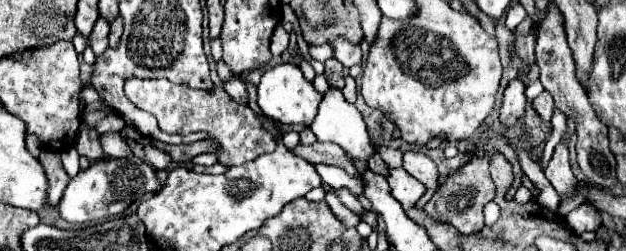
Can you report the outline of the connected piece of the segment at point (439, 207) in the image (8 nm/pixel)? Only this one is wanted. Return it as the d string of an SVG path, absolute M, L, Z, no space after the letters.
M491 134L489 142L483 148L485 148L483 158L473 158L473 162L467 162L459 172L453 172L437 188L437 192L431 196L431 200L423 206L427 216L431 216L437 222L445 222L445 224L455 226L461 234L473 234L473 232L481 230L481 226L483 226L483 206L495 198L495 184L493 184L491 174L489 174L489 160L491 160L489 150L499 150L511 162L513 168L519 166L519 160L517 160L515 152L511 150L511 146L507 144L503 134Z

